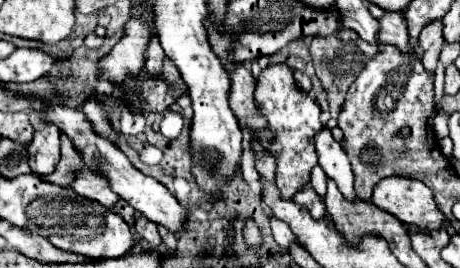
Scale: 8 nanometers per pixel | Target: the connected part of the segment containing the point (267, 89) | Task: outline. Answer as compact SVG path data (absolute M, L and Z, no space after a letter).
M286 64L268 66L262 70L254 94L260 114L268 120L268 126L258 132L258 140L272 156L276 156L276 186L284 198L292 198L310 182L310 172L318 164L314 136L320 132L320 106L308 94L302 94L296 84L292 70Z

